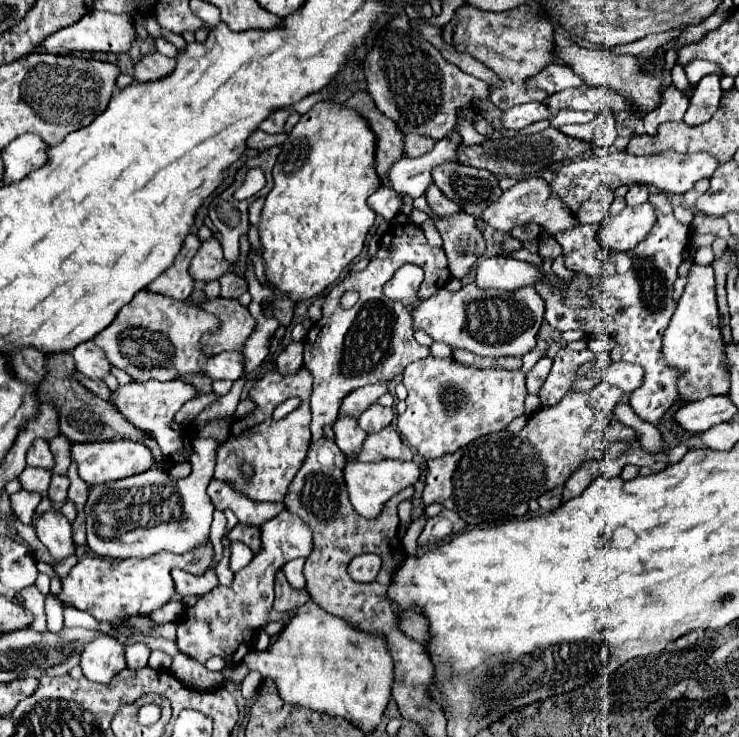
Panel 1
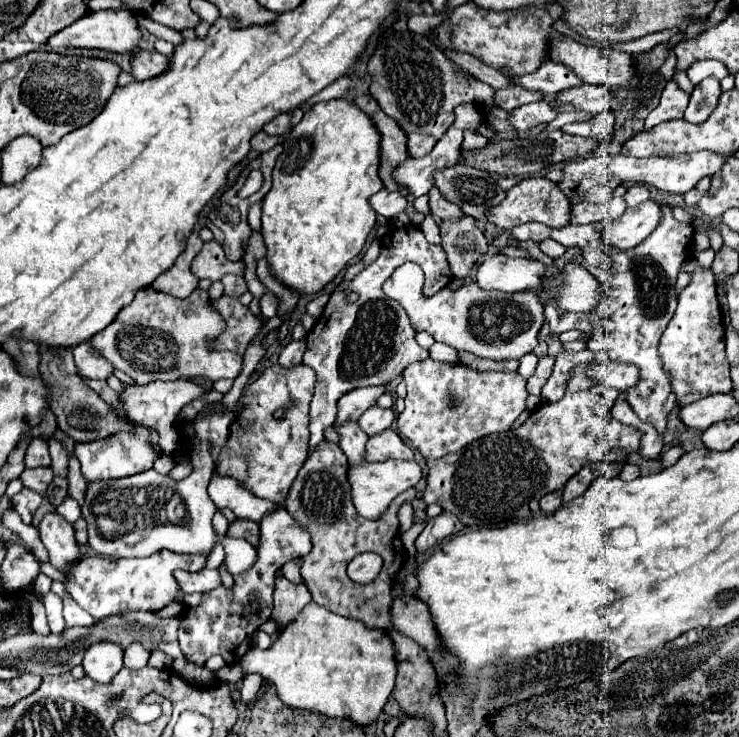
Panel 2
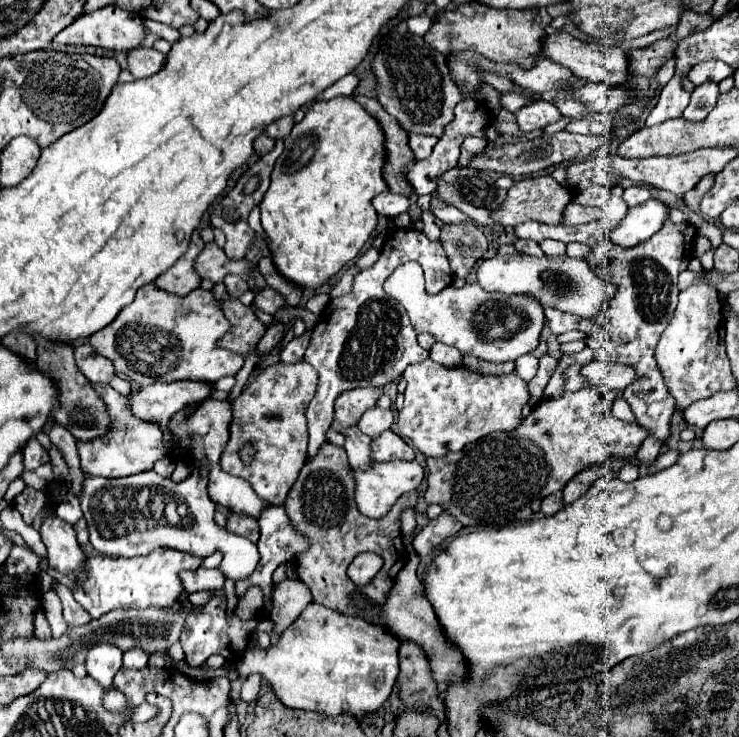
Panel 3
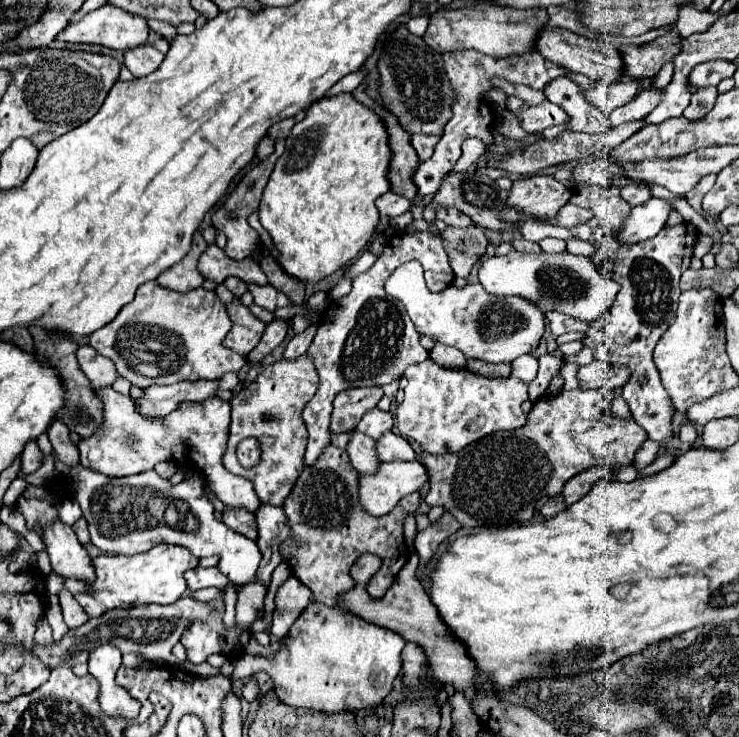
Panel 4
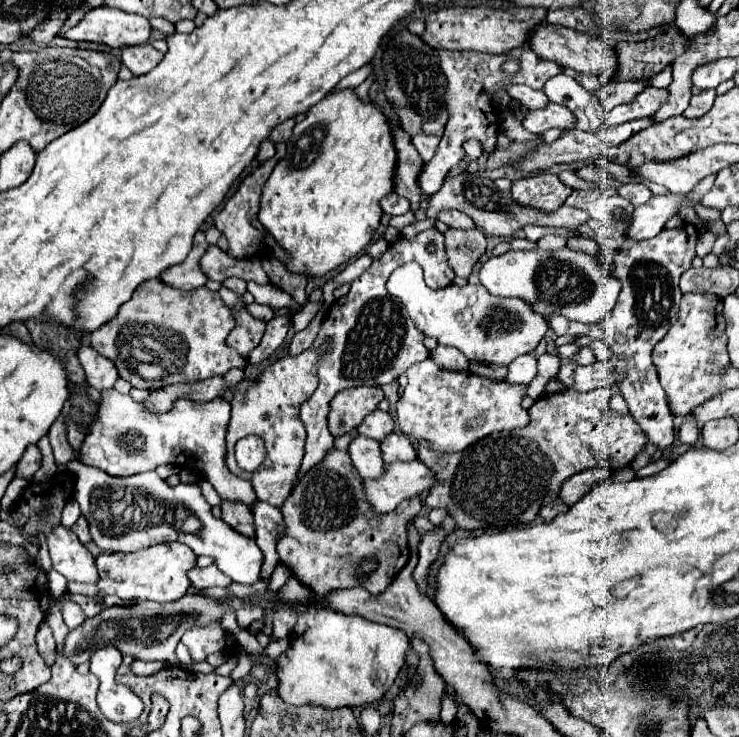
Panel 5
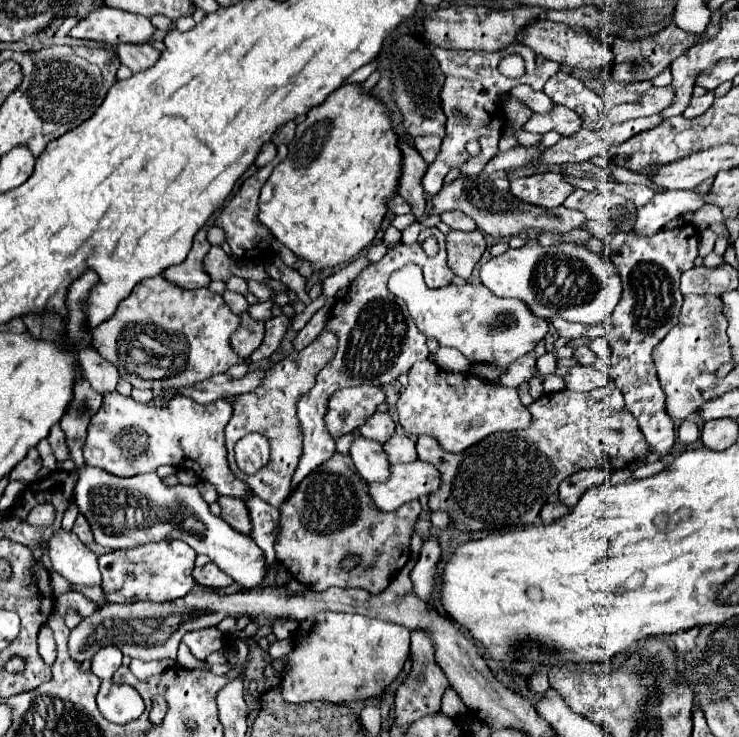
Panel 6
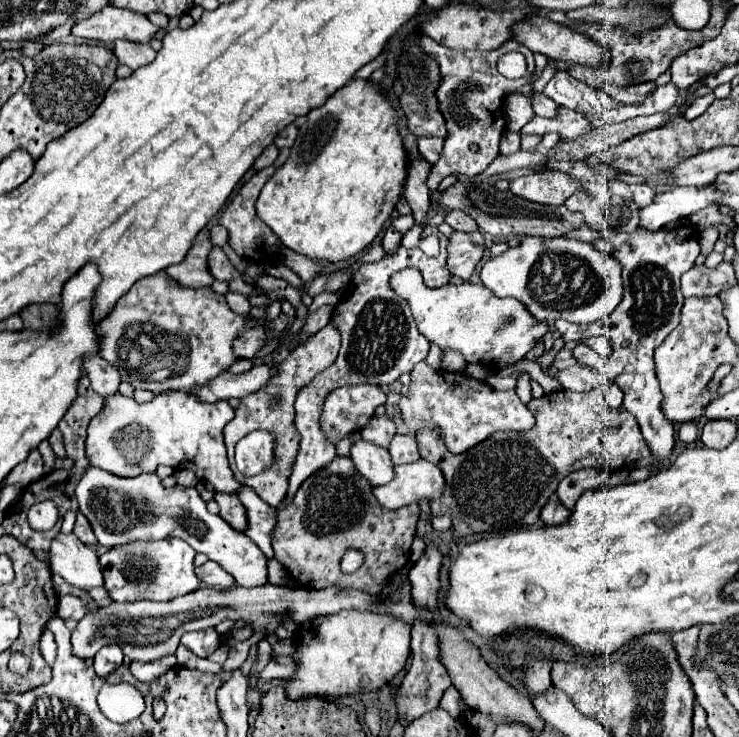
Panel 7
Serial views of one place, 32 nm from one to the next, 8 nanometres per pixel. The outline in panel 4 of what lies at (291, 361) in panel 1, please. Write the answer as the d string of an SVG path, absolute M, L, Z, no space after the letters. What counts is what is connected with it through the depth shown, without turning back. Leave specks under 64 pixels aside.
M319 322L310 324L302 334L296 334L288 342L288 346L284 350L284 360L296 360L296 358L300 358L308 350L308 346L312 344L312 338L315 336L318 324Z

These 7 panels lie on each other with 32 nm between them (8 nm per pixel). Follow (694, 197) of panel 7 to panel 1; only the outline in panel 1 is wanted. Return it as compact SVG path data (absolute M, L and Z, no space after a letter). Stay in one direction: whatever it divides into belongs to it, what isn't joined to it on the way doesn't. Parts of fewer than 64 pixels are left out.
M650 202L630 208L626 206L618 216L608 216L602 222L598 240L602 248L610 250L632 250L652 230L656 214Z

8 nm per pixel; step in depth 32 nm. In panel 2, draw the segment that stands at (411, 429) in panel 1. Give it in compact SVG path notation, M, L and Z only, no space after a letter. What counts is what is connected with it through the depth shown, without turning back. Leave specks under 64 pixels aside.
M424 360L414 362L404 370L406 382L406 408L396 418L398 432L410 440L410 444L424 456L424 458L442 458L450 452L458 452L466 444L488 436L492 432L510 430L512 422L524 412L526 408L526 380L518 372L478 372L464 364L450 364L438 360Z

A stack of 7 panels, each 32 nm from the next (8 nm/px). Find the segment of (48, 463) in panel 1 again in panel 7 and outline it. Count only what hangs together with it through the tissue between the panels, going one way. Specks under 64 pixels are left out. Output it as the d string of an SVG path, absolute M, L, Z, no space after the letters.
M34 448L28 454L28 460L24 460L24 464L18 464L10 474L6 484L20 484L20 486L28 486L36 480L40 480L44 474L44 466L42 466L42 456L40 452Z

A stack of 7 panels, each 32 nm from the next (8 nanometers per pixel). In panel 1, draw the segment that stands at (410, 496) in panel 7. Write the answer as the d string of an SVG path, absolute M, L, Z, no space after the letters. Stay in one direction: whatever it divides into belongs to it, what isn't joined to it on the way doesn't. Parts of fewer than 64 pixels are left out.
M378 460L378 462L346 462L344 482L354 510L364 518L376 518L384 504L400 490L412 486L420 478L420 468L414 462L400 460Z

